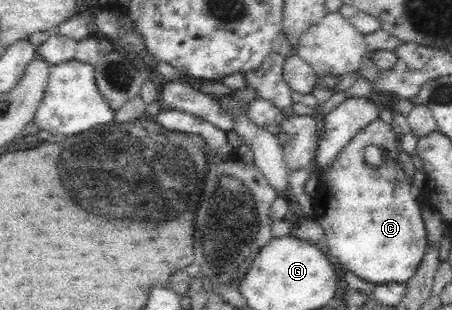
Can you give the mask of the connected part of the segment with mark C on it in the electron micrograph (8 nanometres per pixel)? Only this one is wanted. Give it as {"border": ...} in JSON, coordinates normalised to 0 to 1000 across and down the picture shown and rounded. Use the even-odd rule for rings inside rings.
{"border":[[[838,377],[830,381],[781,439],[781,448],[712,558],[710,603],[690,639],[690,697],[715,735],[730,845],[759,855],[763,868],[781,874],[790,894],[827,916],[898,913],[914,894],[938,816],[947,806],[936,700],[927,658],[918,645],[920,610],[907,594],[907,577],[885,535],[876,529],[883,490],[885,477],[865,400]],[[812,468],[830,468],[843,481],[847,529],[838,539],[808,529],[803,497]]]}

